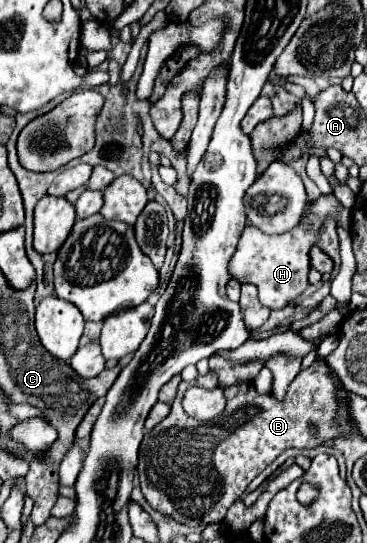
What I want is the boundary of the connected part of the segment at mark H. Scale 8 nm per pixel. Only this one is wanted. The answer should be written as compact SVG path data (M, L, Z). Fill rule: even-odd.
M333 195L319 197L319 201L311 207L311 213L305 215L301 225L287 233L267 235L267 233L259 231L257 227L247 225L239 239L239 247L229 263L229 273L239 283L255 283L259 289L259 301L263 305L267 305L269 309L285 307L289 301L297 299L309 287L309 283L307 283L309 249L315 245L317 229L325 217L339 219L345 229L351 227L351 211L345 209ZM307 221L309 221L309 225L307 225Z

